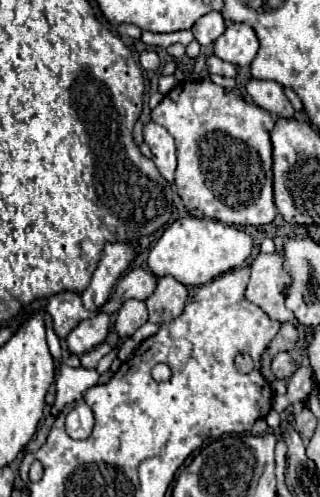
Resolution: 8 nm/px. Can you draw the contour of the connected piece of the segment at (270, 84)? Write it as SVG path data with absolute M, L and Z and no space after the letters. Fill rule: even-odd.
M250 79L246 83L246 91L252 101L262 107L264 111L278 115L278 117L294 117L294 109L286 99L282 87L270 79Z

